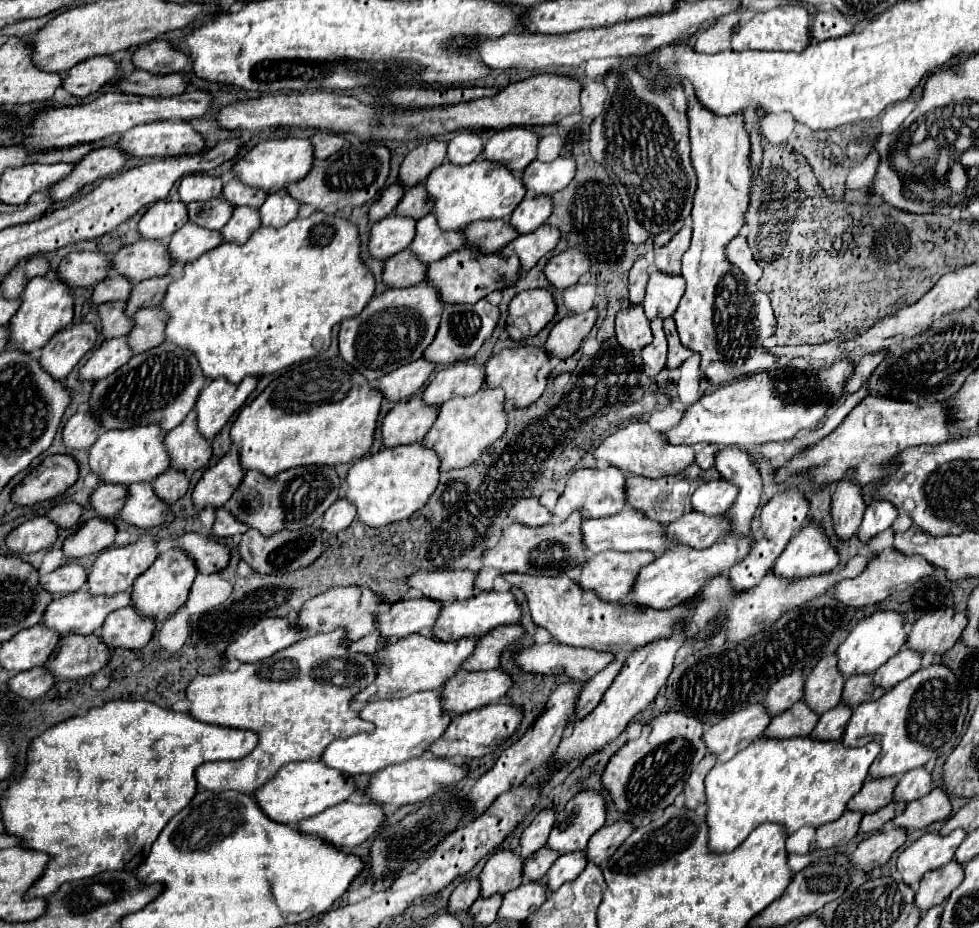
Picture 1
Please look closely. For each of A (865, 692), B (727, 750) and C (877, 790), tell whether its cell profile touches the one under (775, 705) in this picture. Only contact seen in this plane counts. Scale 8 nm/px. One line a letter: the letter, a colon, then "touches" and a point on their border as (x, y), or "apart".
A: apart
B: touches (765, 711)
C: apart

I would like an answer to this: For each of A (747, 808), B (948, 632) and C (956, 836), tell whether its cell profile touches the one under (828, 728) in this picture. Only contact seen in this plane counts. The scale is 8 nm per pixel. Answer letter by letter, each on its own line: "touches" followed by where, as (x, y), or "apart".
A: touches (822, 740)
B: apart
C: apart

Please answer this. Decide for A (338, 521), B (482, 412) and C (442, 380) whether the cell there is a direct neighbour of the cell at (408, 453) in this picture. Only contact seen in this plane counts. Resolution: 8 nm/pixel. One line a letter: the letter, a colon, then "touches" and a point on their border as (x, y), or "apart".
A: touches (351, 504)
B: touches (435, 452)
C: apart

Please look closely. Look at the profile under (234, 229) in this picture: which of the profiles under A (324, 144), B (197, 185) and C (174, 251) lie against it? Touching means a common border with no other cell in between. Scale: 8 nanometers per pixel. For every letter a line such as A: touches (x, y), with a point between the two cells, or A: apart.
A: apart
B: apart
C: touches (220, 235)

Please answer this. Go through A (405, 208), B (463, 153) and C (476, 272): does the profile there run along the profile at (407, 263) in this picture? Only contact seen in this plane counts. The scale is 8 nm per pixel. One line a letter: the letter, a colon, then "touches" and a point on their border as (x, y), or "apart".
A: apart
B: apart
C: touches (424, 273)

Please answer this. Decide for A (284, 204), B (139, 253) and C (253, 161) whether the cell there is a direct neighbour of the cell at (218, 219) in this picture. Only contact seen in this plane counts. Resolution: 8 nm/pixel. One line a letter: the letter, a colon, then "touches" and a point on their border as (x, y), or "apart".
A: apart
B: apart
C: apart

